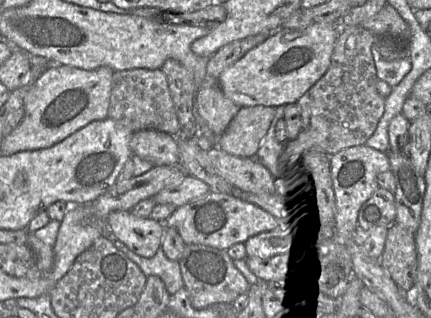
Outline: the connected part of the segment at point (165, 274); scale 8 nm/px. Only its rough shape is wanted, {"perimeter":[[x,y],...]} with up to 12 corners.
{"perimeter":[[108,231],[114,246],[148,276],[158,276],[172,296],[184,287],[179,261],[161,248],[152,258],[129,250]]}

